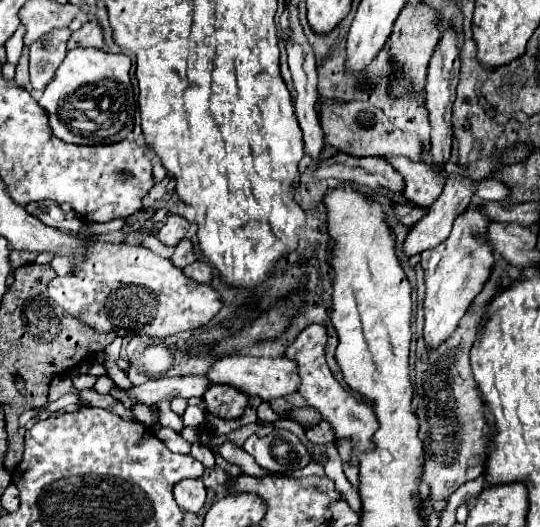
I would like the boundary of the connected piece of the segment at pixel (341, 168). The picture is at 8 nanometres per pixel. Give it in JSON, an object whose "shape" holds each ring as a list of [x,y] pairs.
{"shape":[[[338,153],[334,159],[324,161],[316,169],[316,177],[326,179],[334,177],[340,181],[354,181],[362,187],[376,189],[376,187],[388,187],[392,191],[400,191],[404,187],[400,175],[384,161],[384,157],[350,157],[344,153]]]}

